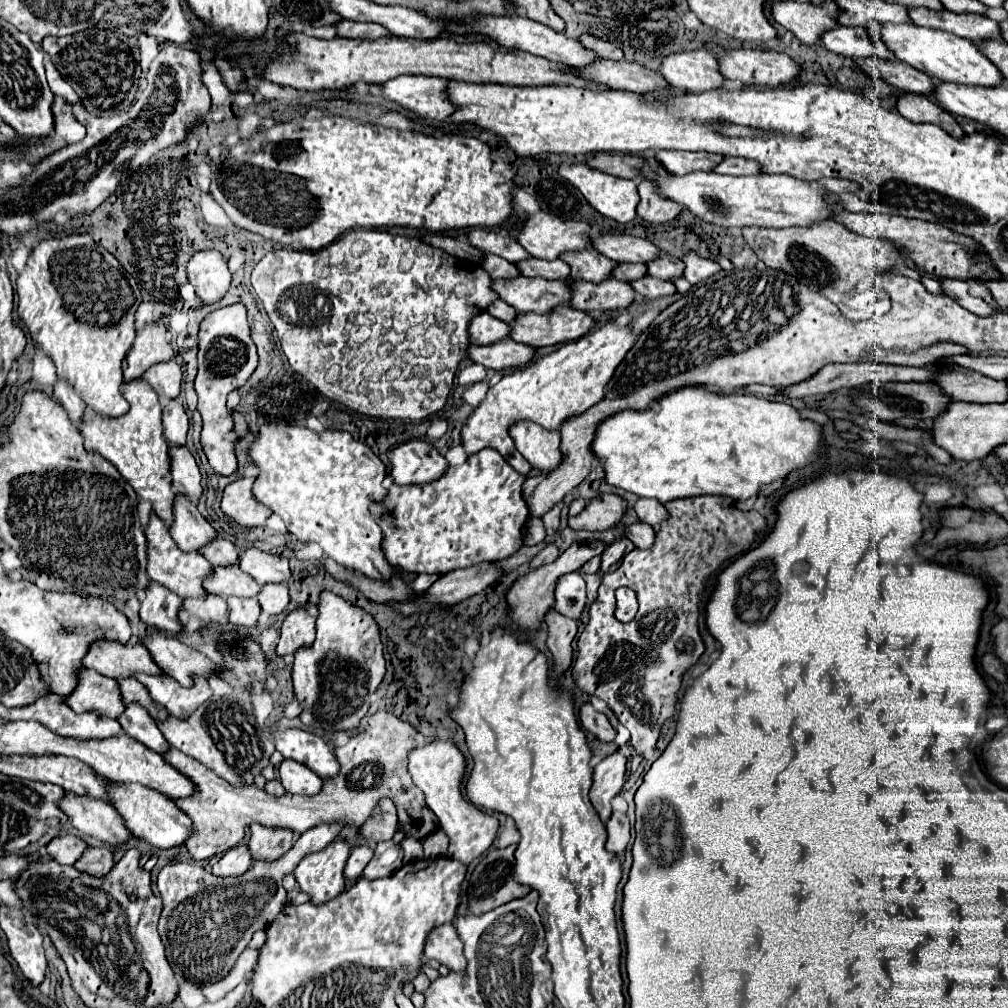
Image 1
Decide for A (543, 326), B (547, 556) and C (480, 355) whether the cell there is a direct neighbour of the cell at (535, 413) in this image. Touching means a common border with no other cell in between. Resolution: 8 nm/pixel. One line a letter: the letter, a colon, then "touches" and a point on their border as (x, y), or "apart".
A: touches (576, 338)
B: apart
C: touches (523, 366)

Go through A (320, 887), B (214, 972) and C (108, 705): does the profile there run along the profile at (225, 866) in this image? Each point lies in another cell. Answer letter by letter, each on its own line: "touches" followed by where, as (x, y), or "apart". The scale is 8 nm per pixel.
A: apart
B: touches (229, 876)
C: apart

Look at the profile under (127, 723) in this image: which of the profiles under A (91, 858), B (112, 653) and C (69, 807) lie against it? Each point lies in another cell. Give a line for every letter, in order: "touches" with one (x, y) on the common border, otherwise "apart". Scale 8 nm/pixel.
A: apart
B: apart
C: apart

